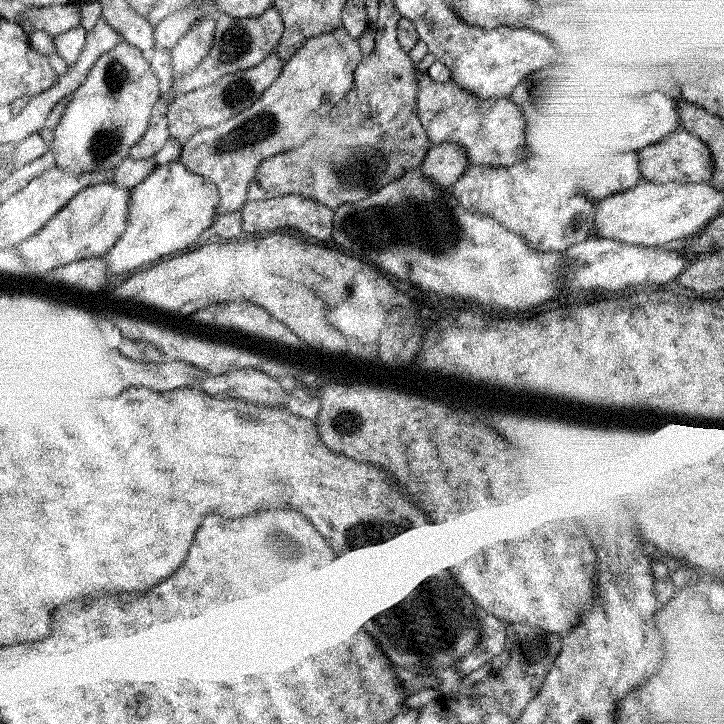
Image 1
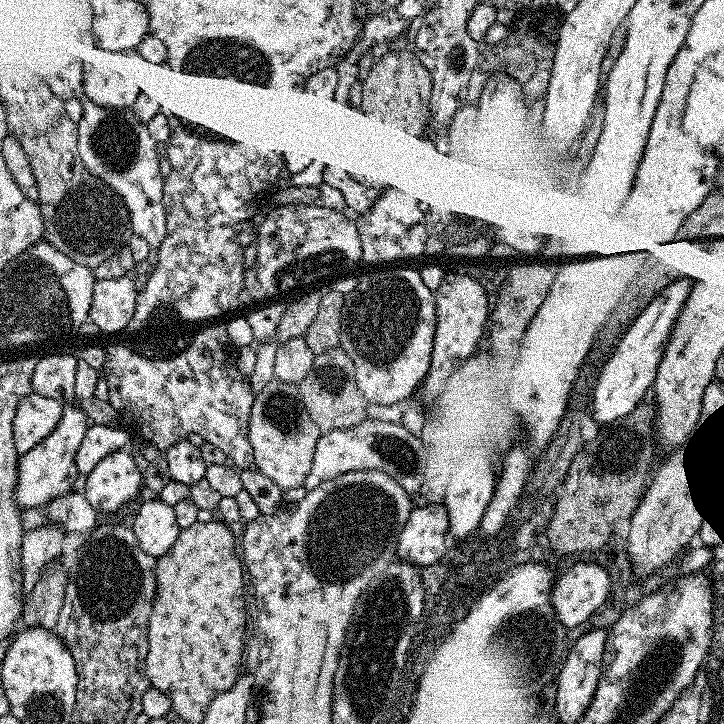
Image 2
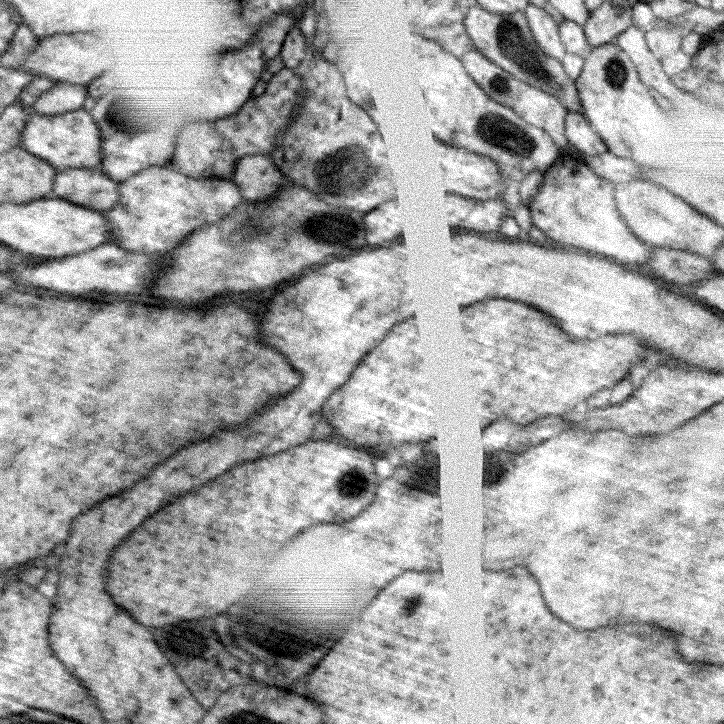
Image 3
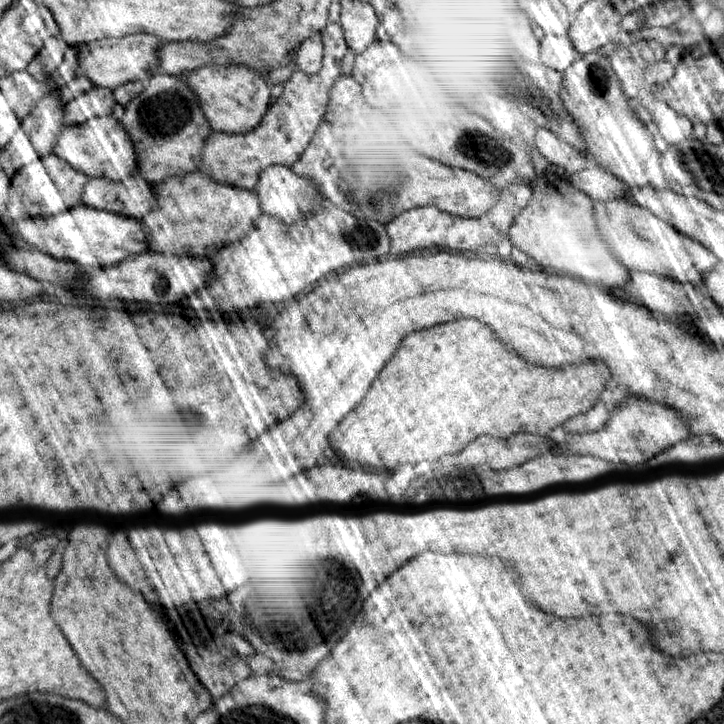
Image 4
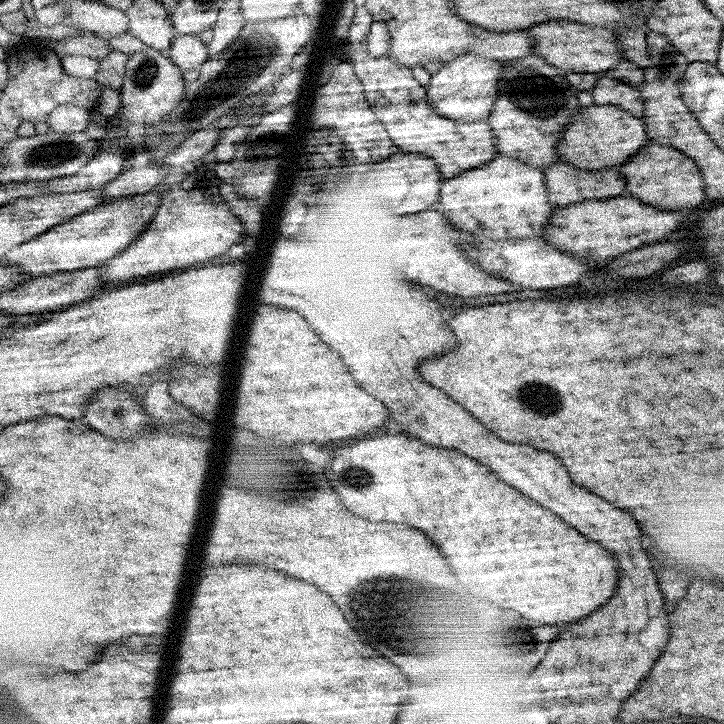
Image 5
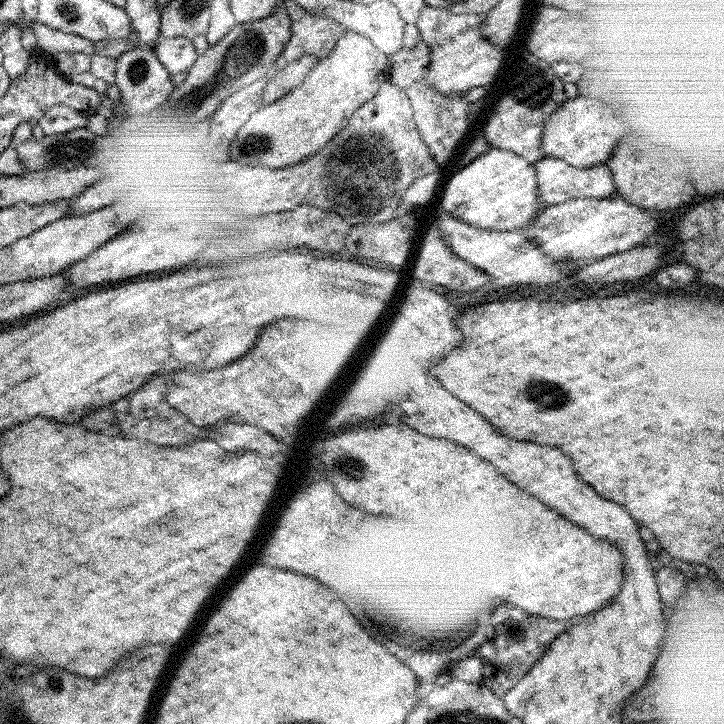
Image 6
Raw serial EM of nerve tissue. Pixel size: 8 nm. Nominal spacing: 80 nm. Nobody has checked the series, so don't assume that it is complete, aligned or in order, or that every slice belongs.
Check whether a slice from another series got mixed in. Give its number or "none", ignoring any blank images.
2

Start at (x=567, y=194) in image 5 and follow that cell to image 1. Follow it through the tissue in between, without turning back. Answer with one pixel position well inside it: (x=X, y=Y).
(x=607, y=174)

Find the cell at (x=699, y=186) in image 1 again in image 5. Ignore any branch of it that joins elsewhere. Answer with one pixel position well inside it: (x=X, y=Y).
(x=596, y=231)

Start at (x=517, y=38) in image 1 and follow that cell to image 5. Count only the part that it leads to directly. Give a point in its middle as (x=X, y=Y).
(x=464, y=93)

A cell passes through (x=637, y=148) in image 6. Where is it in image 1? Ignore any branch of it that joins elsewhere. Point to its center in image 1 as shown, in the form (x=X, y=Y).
(x=680, y=157)

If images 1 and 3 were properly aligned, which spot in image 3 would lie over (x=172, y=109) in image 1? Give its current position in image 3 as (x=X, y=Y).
(x=565, y=105)

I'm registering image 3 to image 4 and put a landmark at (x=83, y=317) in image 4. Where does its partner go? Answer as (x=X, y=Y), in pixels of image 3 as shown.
(x=58, y=308)

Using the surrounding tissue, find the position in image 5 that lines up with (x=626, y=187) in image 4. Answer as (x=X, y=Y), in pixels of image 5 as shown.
(x=120, y=180)

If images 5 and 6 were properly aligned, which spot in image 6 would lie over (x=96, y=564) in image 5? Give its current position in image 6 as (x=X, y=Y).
(x=92, y=567)

